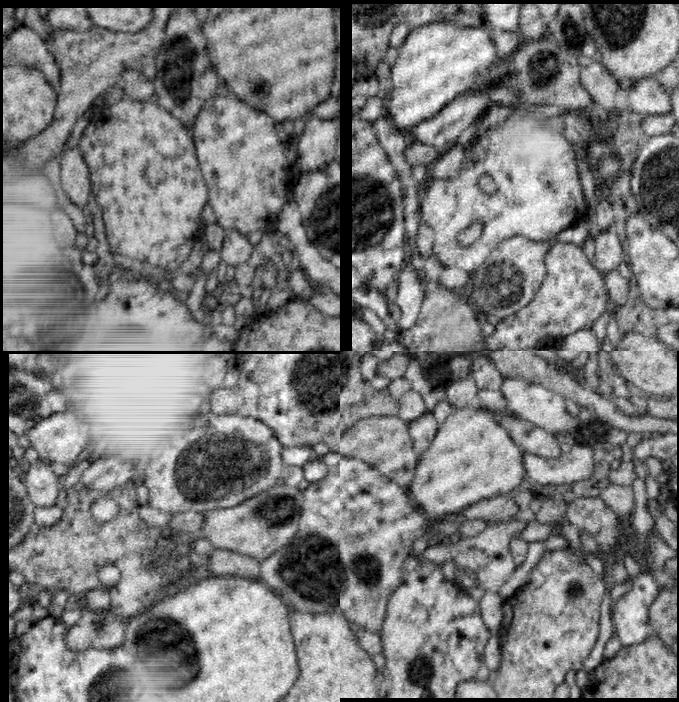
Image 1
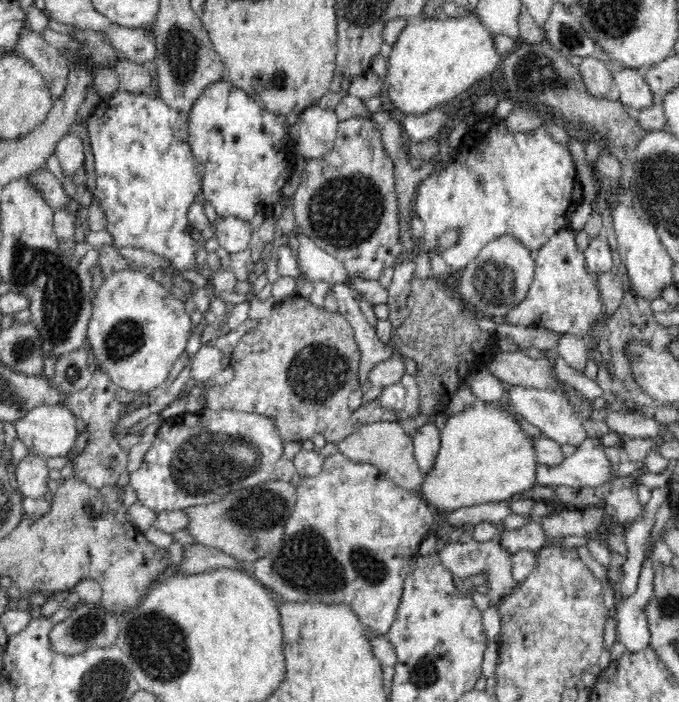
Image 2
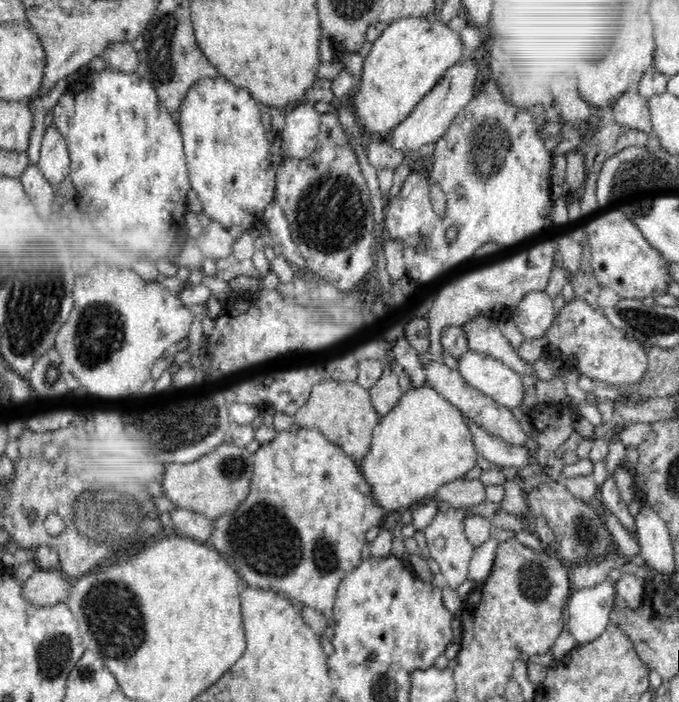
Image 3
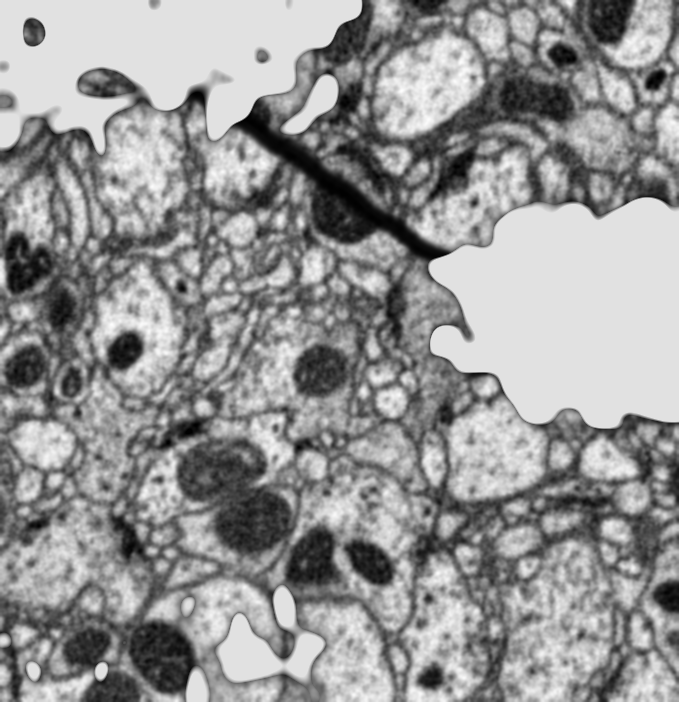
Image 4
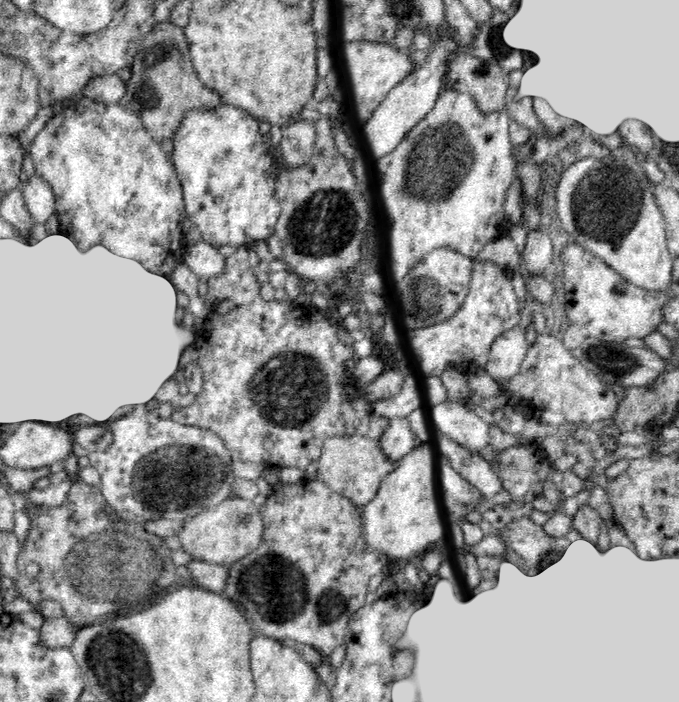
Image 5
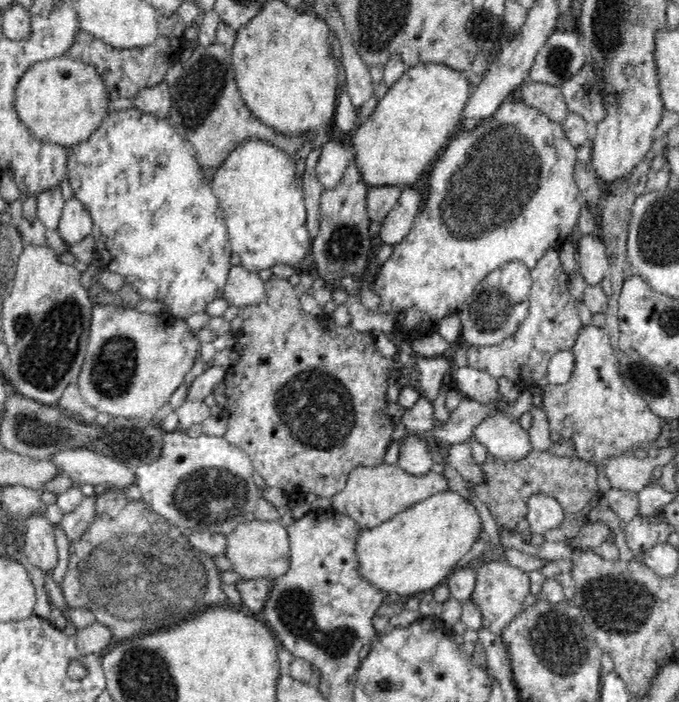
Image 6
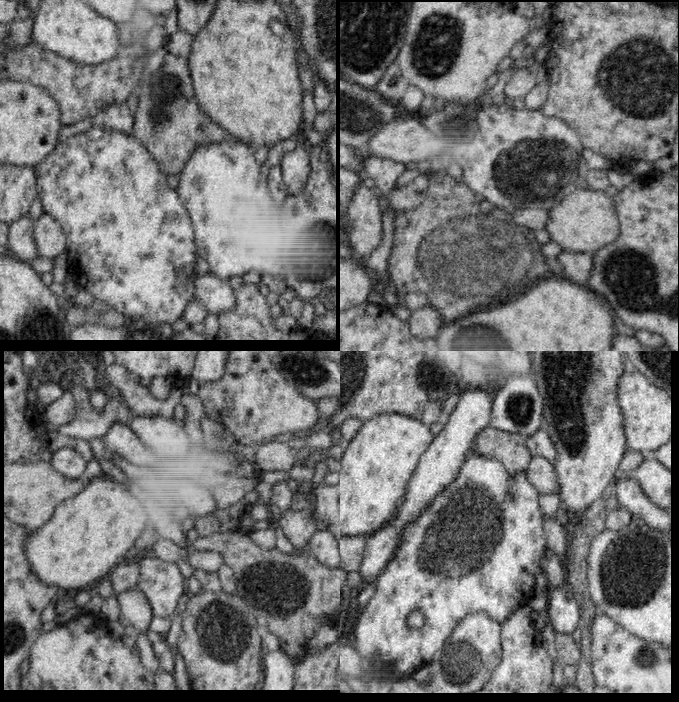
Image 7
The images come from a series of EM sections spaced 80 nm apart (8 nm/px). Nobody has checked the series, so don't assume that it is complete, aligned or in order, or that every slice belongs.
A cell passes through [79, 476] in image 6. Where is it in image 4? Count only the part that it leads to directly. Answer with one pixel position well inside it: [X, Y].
[48, 444]

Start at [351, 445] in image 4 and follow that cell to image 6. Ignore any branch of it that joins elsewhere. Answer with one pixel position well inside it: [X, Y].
[373, 496]

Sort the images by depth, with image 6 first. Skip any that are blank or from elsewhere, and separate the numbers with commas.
6, 7, 5, 3, 1, 2, 4

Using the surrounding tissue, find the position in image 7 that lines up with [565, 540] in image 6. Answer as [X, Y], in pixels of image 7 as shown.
[220, 529]

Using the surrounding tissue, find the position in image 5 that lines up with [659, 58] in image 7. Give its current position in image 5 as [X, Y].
[310, 369]

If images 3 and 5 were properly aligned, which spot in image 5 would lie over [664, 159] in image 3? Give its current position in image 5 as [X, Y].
[630, 168]

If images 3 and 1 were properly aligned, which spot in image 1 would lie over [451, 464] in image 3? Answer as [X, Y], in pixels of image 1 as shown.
[489, 484]

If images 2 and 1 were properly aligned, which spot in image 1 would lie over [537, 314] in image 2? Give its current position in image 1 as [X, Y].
[549, 318]

